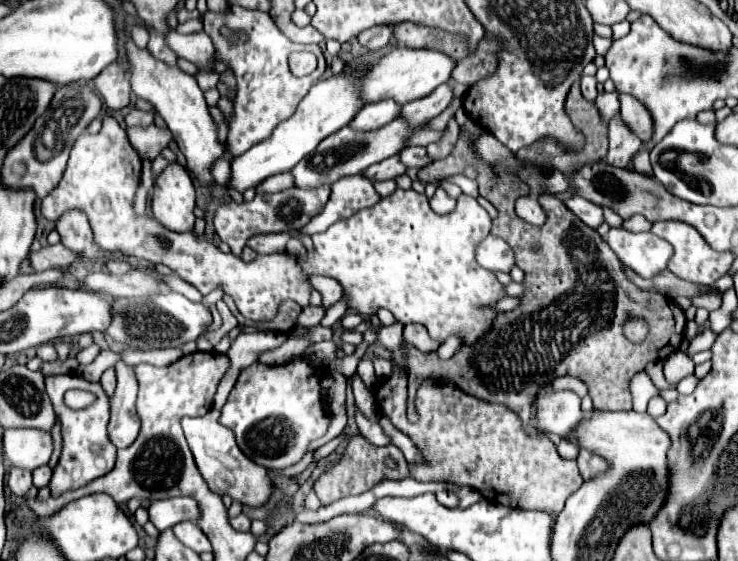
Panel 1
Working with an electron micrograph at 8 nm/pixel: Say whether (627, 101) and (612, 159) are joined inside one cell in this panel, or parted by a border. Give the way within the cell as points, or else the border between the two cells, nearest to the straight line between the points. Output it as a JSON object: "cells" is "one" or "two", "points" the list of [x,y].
{"cells":"two","points":[[620,112],[620,118],[624,121],[624,124],[627,124],[628,128],[631,128],[632,132],[635,132],[636,136],[643,140],[644,144]]}

